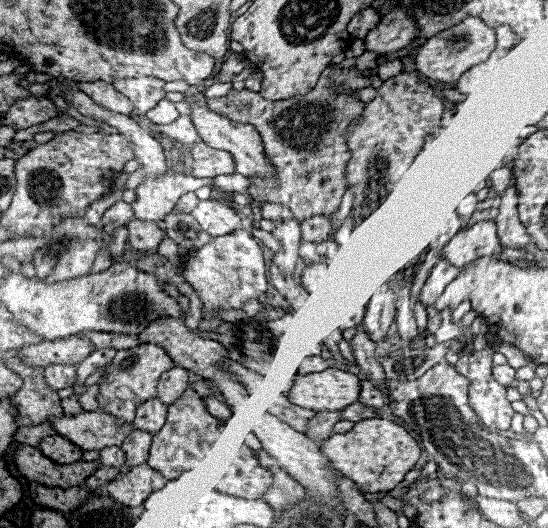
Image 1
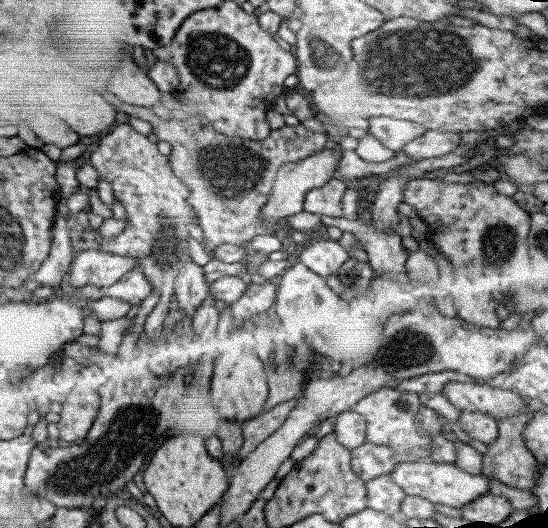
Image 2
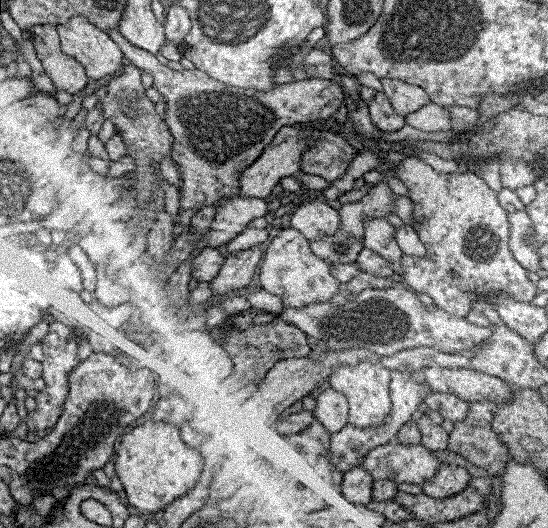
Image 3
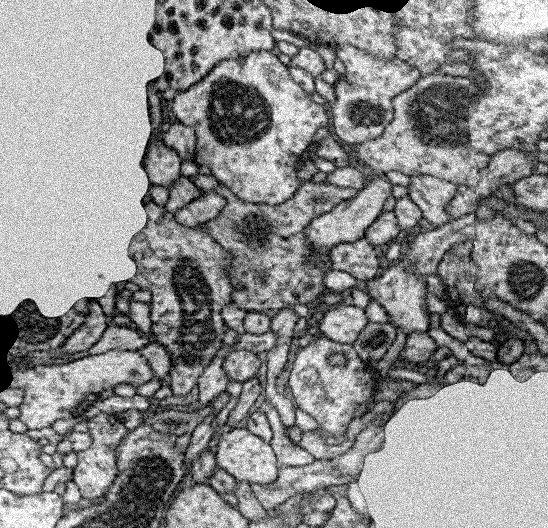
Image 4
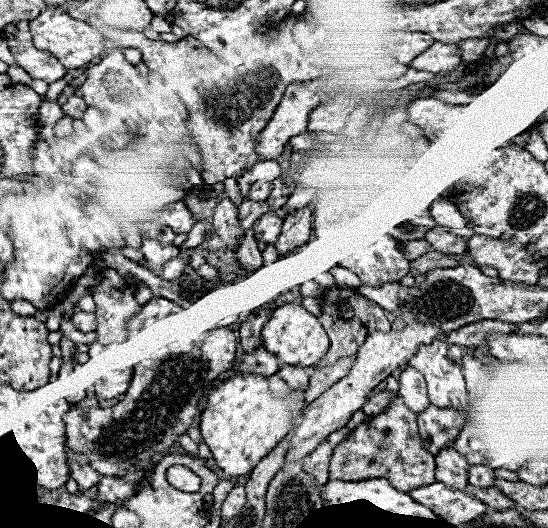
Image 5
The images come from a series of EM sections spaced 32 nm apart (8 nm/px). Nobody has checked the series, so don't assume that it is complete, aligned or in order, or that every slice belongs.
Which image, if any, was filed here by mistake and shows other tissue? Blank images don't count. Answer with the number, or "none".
none

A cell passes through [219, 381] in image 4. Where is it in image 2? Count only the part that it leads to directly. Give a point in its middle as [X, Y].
[190, 286]

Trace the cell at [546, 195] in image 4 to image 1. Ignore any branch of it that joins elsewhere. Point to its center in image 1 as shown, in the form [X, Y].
[25, 113]

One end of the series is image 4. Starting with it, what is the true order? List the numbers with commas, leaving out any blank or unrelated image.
4, 1, 2, 5, 3

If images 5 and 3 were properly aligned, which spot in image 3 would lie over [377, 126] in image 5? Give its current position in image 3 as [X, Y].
[371, 180]

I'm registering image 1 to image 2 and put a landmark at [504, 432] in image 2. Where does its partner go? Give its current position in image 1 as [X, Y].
[36, 381]

